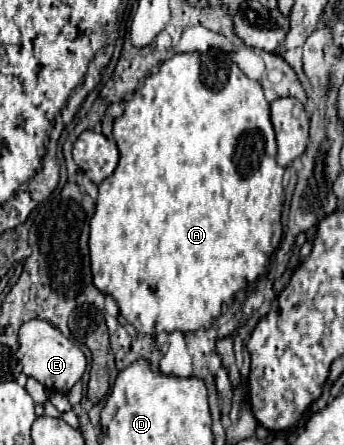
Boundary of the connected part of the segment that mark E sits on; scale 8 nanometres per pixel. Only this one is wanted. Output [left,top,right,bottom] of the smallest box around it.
[19,318,87,394]

